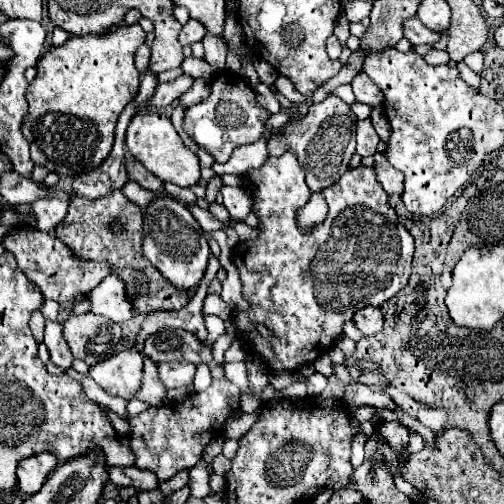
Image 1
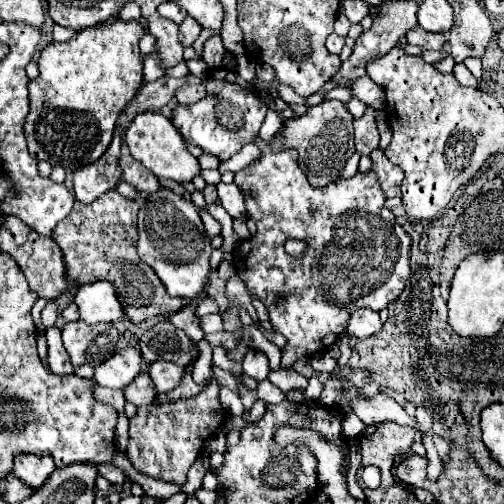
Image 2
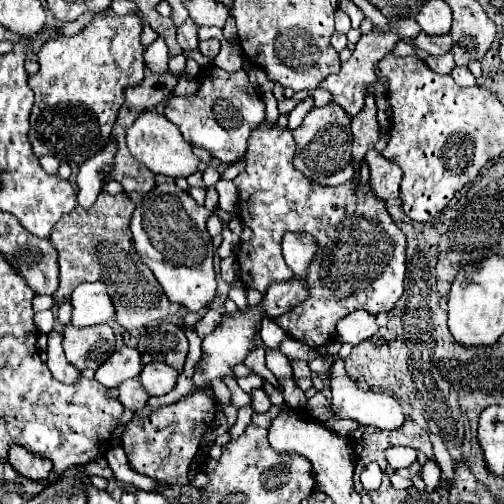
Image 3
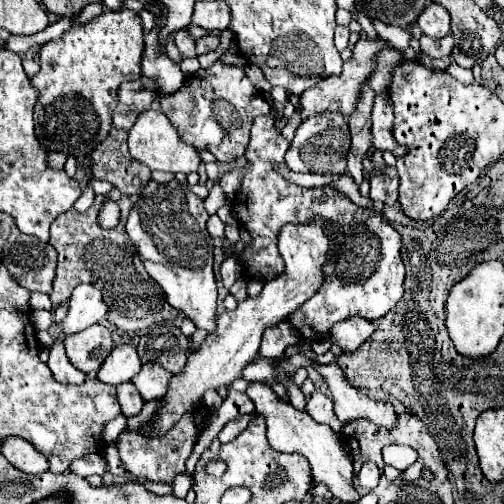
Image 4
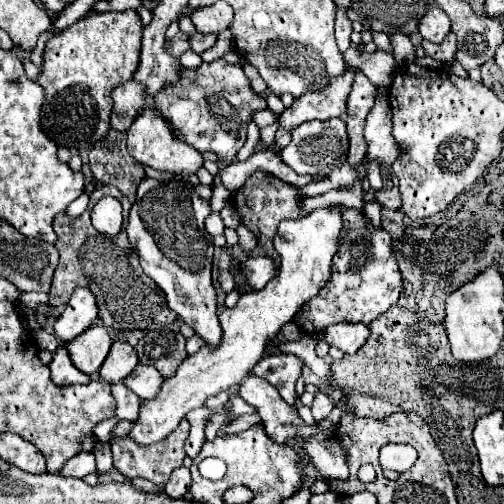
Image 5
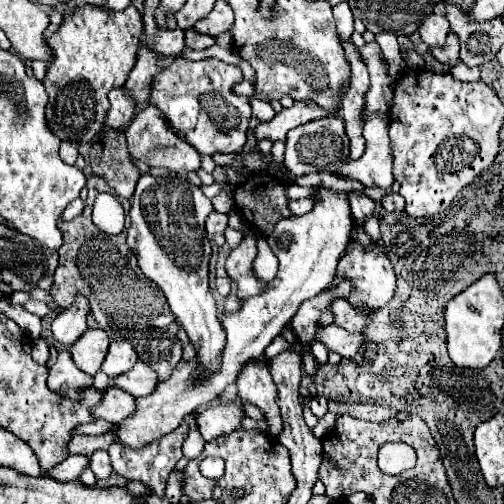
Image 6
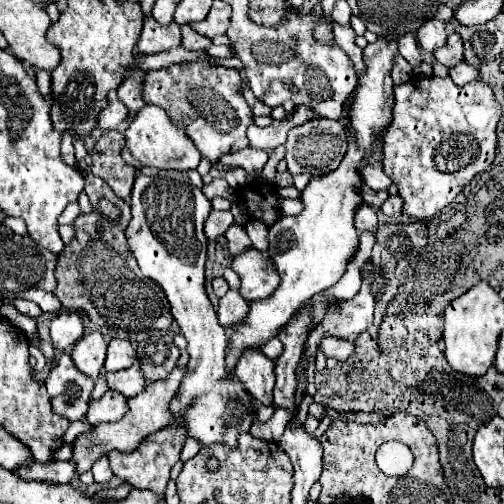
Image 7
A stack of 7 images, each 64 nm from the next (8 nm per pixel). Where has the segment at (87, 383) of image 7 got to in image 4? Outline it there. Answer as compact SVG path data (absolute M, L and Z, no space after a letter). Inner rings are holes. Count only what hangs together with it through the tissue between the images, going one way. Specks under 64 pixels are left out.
M60 340L54 342L54 346L50 348L50 360L48 360L48 368L54 374L56 382L62 384L82 384L86 380L86 374L80 372L78 368L72 366L72 362L66 356L64 344Z

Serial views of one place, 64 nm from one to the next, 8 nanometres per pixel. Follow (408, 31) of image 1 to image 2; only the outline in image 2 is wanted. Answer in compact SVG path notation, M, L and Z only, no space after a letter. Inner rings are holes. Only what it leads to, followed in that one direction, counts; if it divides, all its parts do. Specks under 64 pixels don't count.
M416 26L412 32L408 32L406 40L408 40L408 44L416 44L416 46L420 46L424 50L442 50L444 44L446 44L446 36L444 34L426 32L420 26Z

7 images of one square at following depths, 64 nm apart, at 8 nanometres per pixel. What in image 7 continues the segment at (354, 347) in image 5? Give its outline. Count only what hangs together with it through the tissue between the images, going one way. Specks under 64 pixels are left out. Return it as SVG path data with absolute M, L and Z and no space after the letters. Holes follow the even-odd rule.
M324 337L320 344L320 350L324 352L326 358L336 358L336 360L346 360L352 350L354 350L354 344L344 340L341 337Z

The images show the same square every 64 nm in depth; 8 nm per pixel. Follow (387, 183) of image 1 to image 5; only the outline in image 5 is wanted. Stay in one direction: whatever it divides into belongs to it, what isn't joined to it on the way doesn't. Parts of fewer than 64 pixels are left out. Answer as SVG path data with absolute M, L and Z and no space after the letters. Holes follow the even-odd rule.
M397 187L382 188L378 191L374 189L369 190L376 200L384 206L384 208L390 208L390 210L398 210L402 206L402 200L400 200L400 192Z

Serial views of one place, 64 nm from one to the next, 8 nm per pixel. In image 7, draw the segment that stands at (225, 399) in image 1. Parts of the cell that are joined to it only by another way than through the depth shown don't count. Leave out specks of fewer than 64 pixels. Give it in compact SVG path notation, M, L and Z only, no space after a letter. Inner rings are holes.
M172 424L164 430L158 430L150 436L146 436L134 452L130 452L130 454L114 452L112 456L108 456L108 460L110 460L112 472L118 478L122 478L124 482L128 482L128 484L132 484L134 488L140 488L140 490L146 488L146 490L152 490L154 494L164 494L166 484L170 480L170 470L178 462L182 446L184 446L184 428L182 426L176 428L176 424Z

